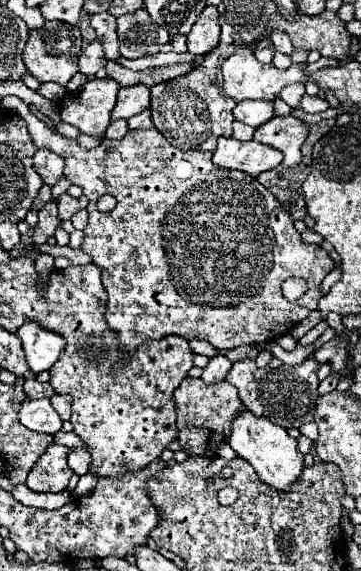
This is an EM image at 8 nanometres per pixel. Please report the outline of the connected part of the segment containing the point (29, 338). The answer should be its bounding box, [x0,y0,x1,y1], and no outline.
[18,322,66,374]

